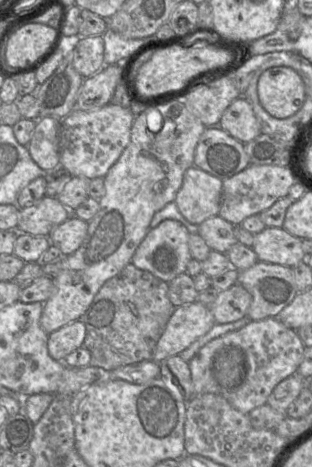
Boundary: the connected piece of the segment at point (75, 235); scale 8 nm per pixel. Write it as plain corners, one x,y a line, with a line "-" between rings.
71,215
49,234
52,245
58,247
63,255
70,255
76,251
84,241
88,230
88,221

